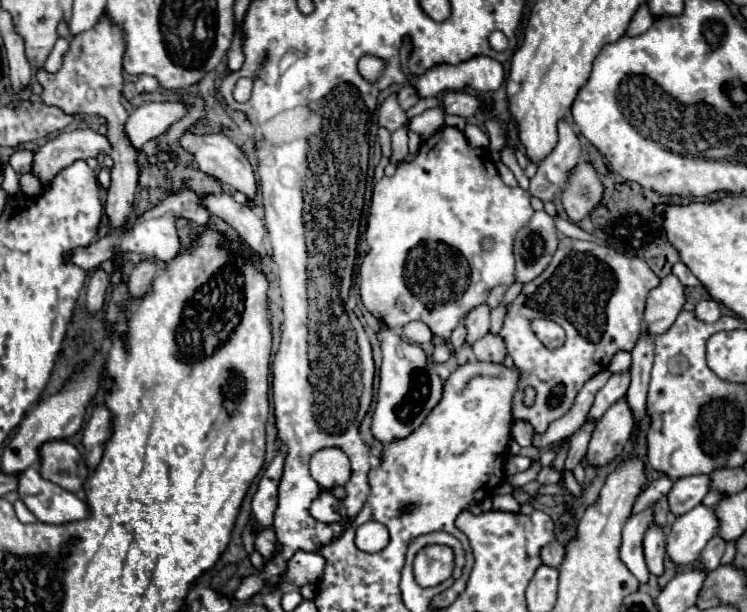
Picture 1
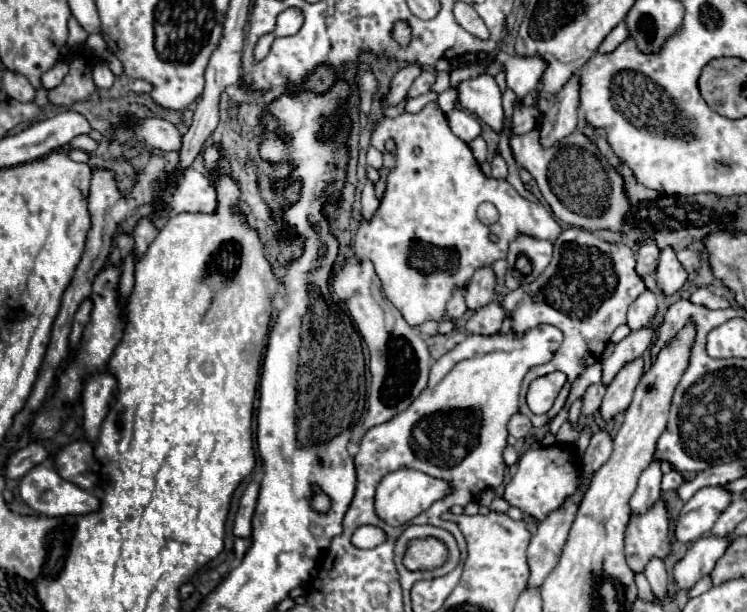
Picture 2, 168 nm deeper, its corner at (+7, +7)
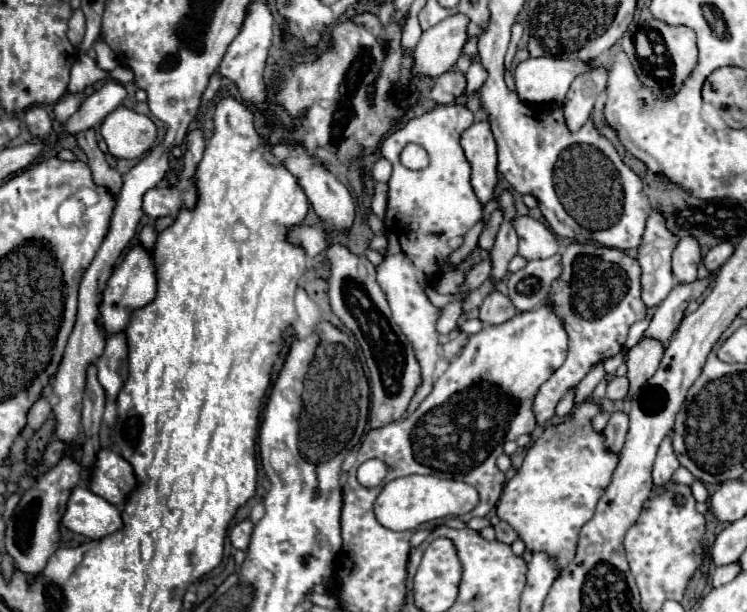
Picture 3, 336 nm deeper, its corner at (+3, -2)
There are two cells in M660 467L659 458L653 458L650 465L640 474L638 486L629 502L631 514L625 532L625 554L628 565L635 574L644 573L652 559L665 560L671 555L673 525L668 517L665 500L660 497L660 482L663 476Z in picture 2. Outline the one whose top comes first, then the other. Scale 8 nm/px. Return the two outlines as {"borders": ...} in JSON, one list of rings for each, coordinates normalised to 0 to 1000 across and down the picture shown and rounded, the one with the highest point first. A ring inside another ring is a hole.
{"borders":[[[[874,748],[870,760],[857,775],[854,794],[842,820],[845,837],[859,838],[867,832],[867,827],[876,825],[878,817],[885,814],[884,788],[888,775],[884,763],[885,753],[882,748]]],[[[882,814],[859,838],[843,840],[837,869],[837,905],[850,938],[862,936],[873,913],[890,915],[898,907],[901,858],[889,819]]]]}

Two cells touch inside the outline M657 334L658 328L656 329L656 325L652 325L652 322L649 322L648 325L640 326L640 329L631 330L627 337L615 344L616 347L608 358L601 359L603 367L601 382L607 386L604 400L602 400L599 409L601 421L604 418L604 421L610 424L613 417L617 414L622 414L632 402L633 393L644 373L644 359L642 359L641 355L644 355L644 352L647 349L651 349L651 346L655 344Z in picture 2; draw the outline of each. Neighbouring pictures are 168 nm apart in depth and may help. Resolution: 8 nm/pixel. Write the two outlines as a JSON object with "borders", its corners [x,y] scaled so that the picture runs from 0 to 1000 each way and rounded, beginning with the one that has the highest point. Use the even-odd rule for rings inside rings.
{"borders":[[[[869,526],[867,531],[857,533],[857,538],[845,539],[839,551],[827,559],[821,577],[814,585],[806,585],[807,611],[805,624],[815,629],[827,606],[846,590],[846,585],[858,583],[866,570],[877,562],[881,536]]],[[[859,583],[846,585],[846,590],[827,606],[822,621],[813,629],[813,639],[802,668],[805,688],[809,683],[809,688],[817,693],[822,680],[833,676],[841,667],[861,609]]]]}

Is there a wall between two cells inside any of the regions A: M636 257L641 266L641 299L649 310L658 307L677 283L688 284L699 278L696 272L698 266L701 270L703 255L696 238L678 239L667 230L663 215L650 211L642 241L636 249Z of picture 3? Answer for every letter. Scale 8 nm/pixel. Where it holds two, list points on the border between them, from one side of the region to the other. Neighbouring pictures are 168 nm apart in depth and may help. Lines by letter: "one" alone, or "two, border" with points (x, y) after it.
A: two, border (679, 239), (670, 257), (670, 269), (673, 278), (677, 282)

